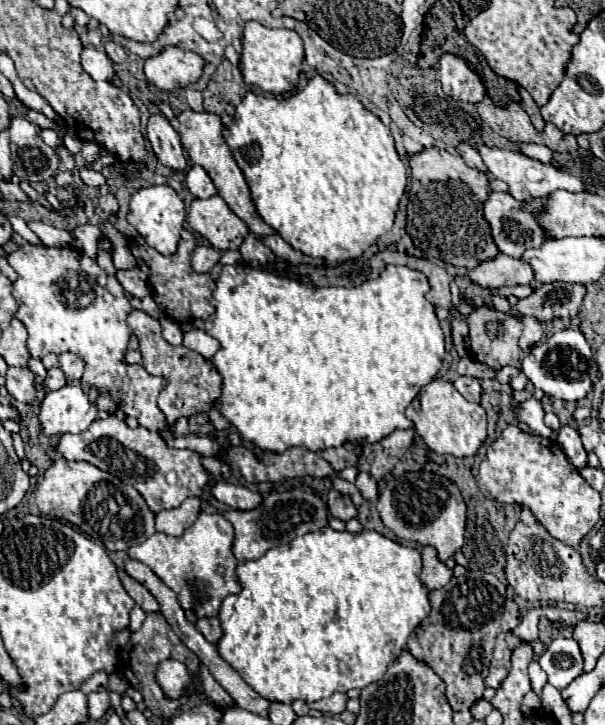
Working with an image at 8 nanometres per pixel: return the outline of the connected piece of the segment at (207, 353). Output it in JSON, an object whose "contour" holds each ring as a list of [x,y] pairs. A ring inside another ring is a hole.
{"contour":[[[192,328],[188,332],[184,332],[184,342],[182,342],[186,348],[202,354],[206,360],[210,360],[216,350],[220,348],[220,342],[212,336],[208,336],[204,330],[198,330],[198,328]]]}

